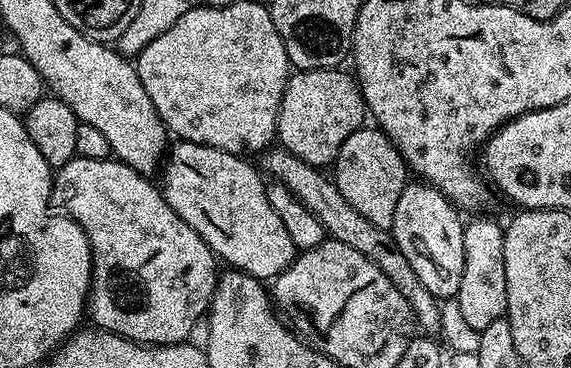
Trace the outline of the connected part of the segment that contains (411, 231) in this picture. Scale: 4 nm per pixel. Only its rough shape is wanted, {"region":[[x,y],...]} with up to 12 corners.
{"region":[[409,182],[389,229],[436,298],[463,273],[460,209]]}

